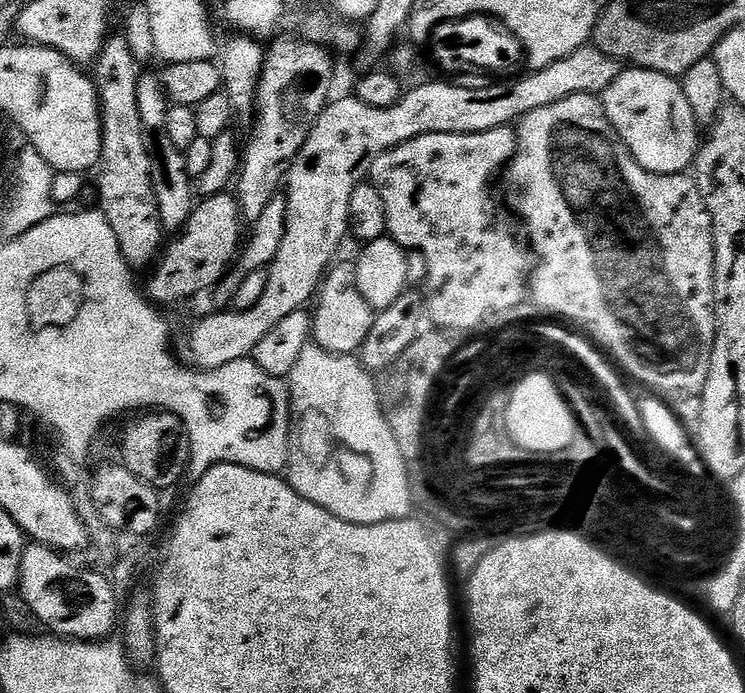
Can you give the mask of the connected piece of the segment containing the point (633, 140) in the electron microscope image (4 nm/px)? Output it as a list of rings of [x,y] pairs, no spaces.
[[[629,67],[602,93],[604,112],[623,147],[647,172],[675,176],[694,160],[694,152],[684,145],[680,127],[684,124],[684,90],[679,79]]]

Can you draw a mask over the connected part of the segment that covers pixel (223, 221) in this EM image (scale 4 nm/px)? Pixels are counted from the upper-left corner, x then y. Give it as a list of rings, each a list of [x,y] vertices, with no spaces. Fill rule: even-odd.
[[[217,194],[201,199],[179,229],[180,237],[169,248],[167,245],[166,251],[155,261],[151,269],[152,277],[148,280],[148,288],[146,287],[146,295],[153,304],[180,304],[207,288],[215,289],[224,279],[230,268],[228,263],[237,259],[238,245],[241,243],[240,236],[236,233],[238,204],[229,196]]]

